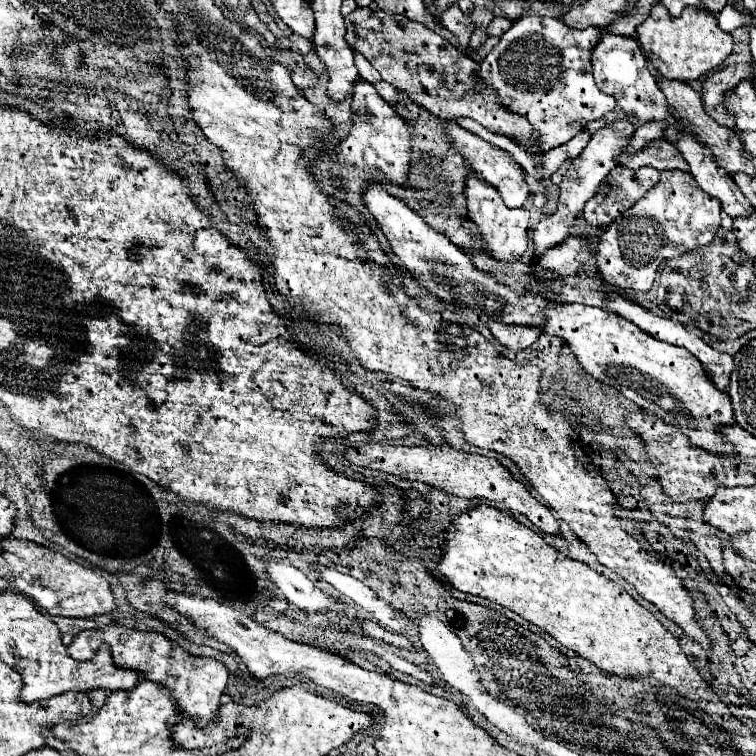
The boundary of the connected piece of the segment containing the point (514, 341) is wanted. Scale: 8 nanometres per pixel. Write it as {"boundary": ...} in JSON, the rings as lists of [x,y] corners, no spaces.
{"boundary":[[[489,323],[489,329],[493,333],[493,337],[503,343],[505,347],[509,347],[511,351],[519,351],[529,347],[531,343],[537,341],[537,337],[541,335],[541,329],[533,327],[533,325],[505,325],[505,323]]]}

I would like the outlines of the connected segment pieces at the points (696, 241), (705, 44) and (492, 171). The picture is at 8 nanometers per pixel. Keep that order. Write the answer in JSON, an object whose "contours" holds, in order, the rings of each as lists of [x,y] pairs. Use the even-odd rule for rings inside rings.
{"contours":[[[[679,169],[661,171],[659,183],[647,193],[647,197],[641,197],[631,209],[627,209],[627,213],[621,213],[621,217],[617,217],[599,237],[595,249],[597,271],[605,281],[621,289],[647,293],[661,263],[713,241],[721,225],[719,211],[719,199],[703,193],[689,173]]],[[[655,3],[645,21],[637,25],[637,41],[647,53],[653,67],[665,79],[691,81],[707,73],[709,69],[721,65],[733,49],[733,39],[729,33],[719,29],[715,17],[705,9],[683,9],[681,17],[671,17],[663,3]]],[[[455,121],[447,123],[447,137],[451,137],[451,141],[455,141],[455,149],[465,157],[467,167],[475,169],[475,173],[479,173],[479,177],[483,175],[487,183],[491,183],[491,185],[495,185],[495,189],[499,189],[507,207],[521,207],[531,197],[531,187],[525,181],[525,169],[513,159],[513,155],[509,151],[499,149],[499,147],[483,141],[481,137],[461,129]]]]}

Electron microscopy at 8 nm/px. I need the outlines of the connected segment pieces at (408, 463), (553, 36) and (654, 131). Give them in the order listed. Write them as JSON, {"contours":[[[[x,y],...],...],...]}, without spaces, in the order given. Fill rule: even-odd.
{"contours":[[[[387,445],[387,459],[385,461],[375,461],[377,471],[385,471],[389,475],[397,475],[409,481],[423,481],[427,485],[433,485],[437,489],[443,489],[451,495],[465,497],[465,499],[489,499],[489,501],[499,501],[509,509],[511,513],[523,513],[535,527],[539,527],[543,533],[549,535],[559,535],[559,523],[551,515],[549,507],[537,501],[531,493],[529,487],[515,479],[507,467],[503,467],[497,459],[489,459],[483,455],[473,455],[465,451],[451,449],[449,445],[419,445],[419,447],[391,447]]],[[[527,15],[515,21],[481,61],[483,81],[497,89],[507,109],[527,115],[539,131],[539,149],[549,151],[567,143],[585,123],[601,119],[615,107],[615,99],[595,85],[591,73],[591,49],[601,31],[601,27],[573,29],[561,19]]],[[[643,123],[643,125],[639,125],[639,129],[635,129],[633,139],[631,139],[631,147],[633,147],[631,151],[641,149],[651,139],[663,139],[663,125],[659,125],[659,123]]]]}

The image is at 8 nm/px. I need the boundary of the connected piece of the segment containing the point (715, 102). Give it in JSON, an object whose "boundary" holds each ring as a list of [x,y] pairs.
{"boundary":[[[727,65],[727,67],[717,69],[707,75],[707,79],[703,81],[701,97],[703,97],[705,111],[715,121],[723,121],[725,127],[735,125],[733,117],[723,107],[723,95],[727,91],[731,91],[743,77],[751,77],[751,73],[753,73],[751,65]]]}

